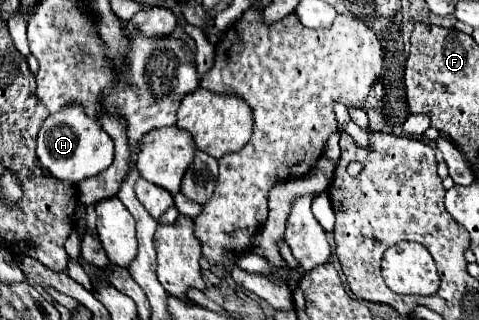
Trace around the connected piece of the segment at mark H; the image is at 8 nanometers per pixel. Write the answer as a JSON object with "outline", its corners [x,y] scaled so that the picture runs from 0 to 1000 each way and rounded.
{"outline":[[[144,322],[90,378],[77,422],[77,491],[111,553],[161,578],[165,566],[219,534],[236,509],[236,453],[203,372],[186,366],[169,328]]]}

